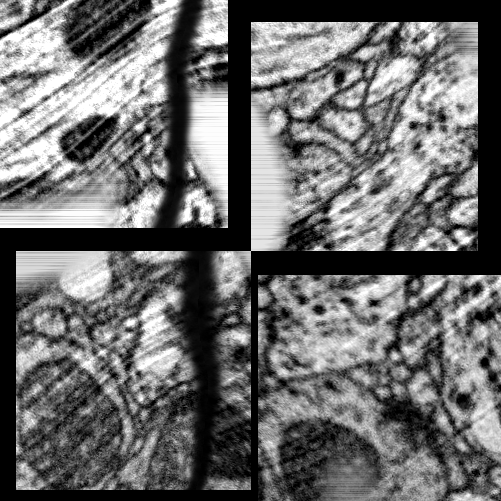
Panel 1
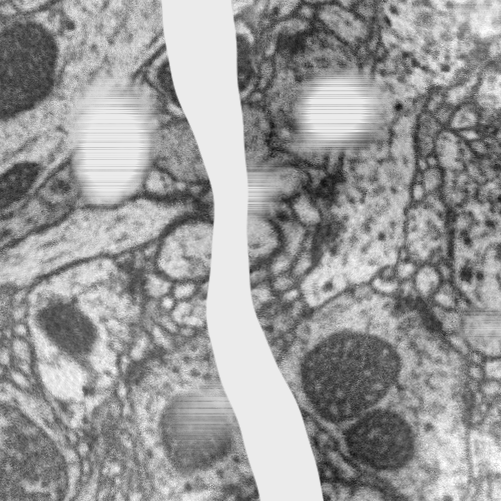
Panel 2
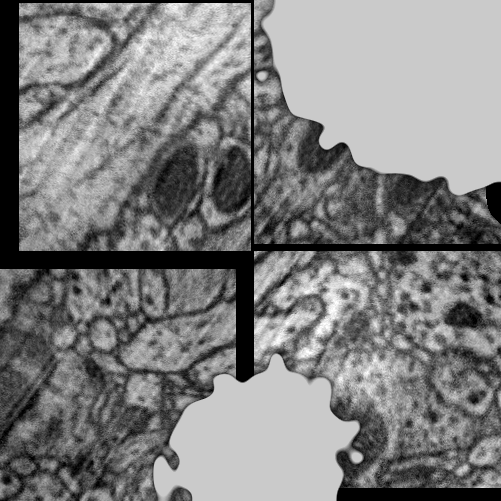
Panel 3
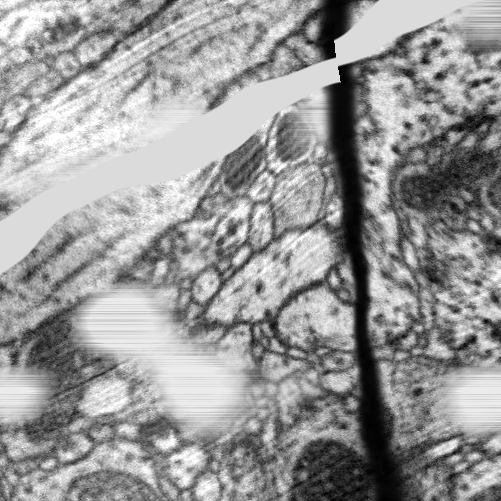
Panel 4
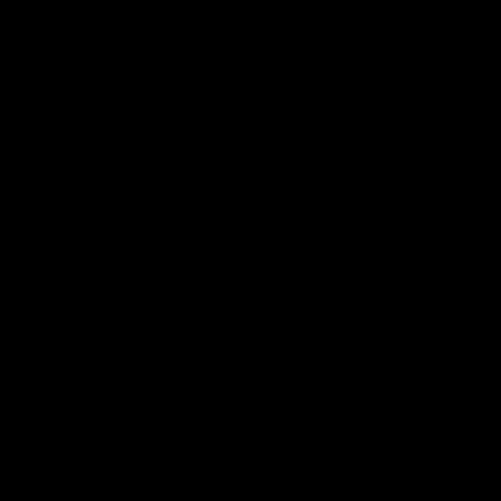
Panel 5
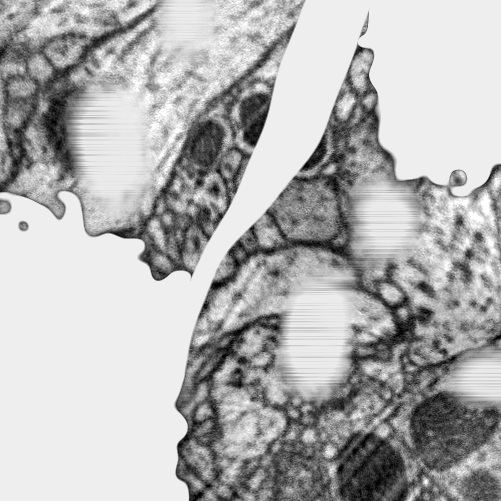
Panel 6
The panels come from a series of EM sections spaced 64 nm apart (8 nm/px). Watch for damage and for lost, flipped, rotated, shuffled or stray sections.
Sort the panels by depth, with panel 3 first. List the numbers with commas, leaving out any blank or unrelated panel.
3, 4, 6, 1, 2

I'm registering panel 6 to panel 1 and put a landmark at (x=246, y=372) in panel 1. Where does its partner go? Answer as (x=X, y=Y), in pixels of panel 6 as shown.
(x=395, y=402)

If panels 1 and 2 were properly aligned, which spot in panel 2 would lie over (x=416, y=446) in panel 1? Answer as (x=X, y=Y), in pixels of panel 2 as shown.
(x=427, y=329)

